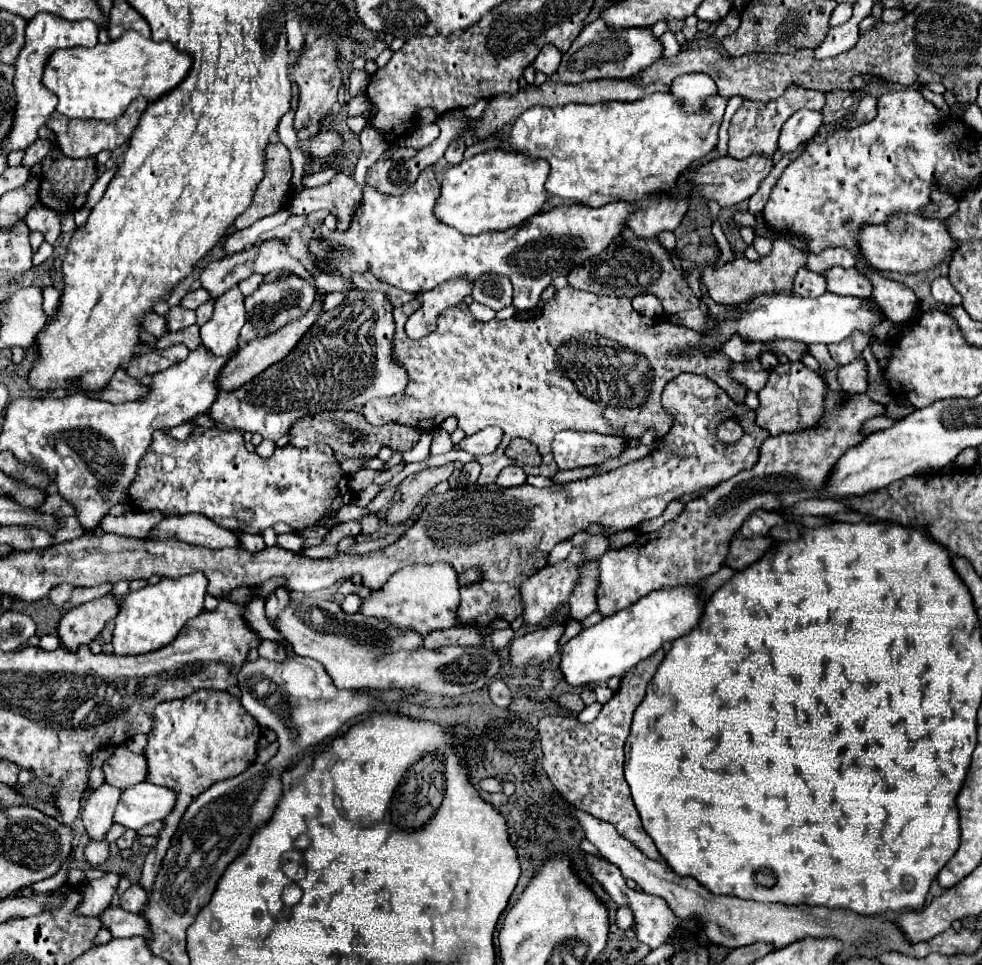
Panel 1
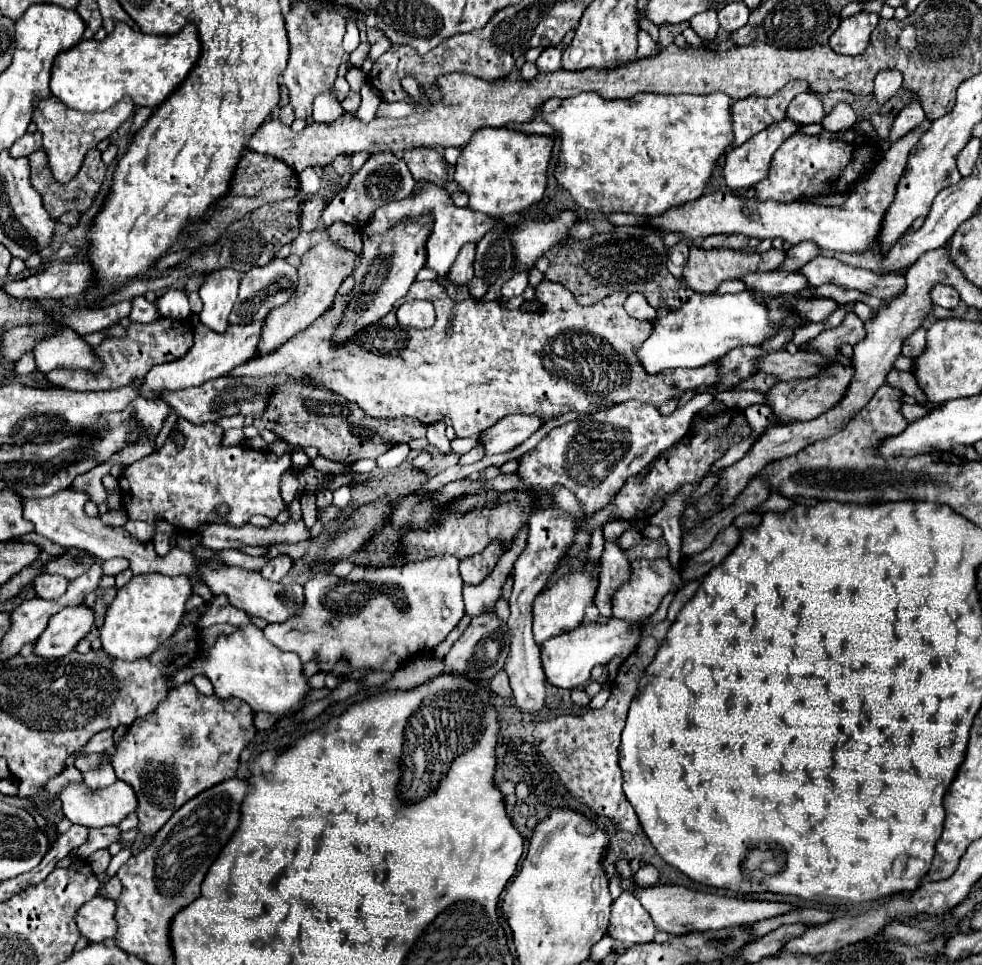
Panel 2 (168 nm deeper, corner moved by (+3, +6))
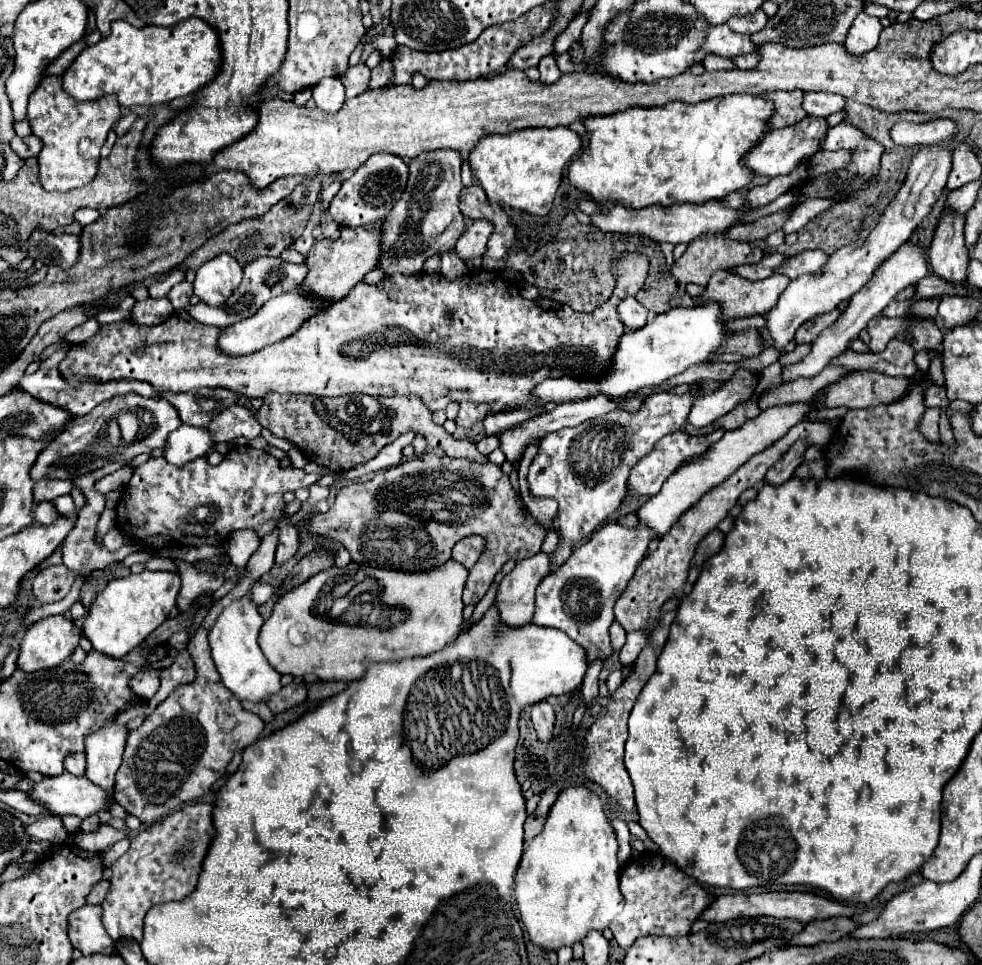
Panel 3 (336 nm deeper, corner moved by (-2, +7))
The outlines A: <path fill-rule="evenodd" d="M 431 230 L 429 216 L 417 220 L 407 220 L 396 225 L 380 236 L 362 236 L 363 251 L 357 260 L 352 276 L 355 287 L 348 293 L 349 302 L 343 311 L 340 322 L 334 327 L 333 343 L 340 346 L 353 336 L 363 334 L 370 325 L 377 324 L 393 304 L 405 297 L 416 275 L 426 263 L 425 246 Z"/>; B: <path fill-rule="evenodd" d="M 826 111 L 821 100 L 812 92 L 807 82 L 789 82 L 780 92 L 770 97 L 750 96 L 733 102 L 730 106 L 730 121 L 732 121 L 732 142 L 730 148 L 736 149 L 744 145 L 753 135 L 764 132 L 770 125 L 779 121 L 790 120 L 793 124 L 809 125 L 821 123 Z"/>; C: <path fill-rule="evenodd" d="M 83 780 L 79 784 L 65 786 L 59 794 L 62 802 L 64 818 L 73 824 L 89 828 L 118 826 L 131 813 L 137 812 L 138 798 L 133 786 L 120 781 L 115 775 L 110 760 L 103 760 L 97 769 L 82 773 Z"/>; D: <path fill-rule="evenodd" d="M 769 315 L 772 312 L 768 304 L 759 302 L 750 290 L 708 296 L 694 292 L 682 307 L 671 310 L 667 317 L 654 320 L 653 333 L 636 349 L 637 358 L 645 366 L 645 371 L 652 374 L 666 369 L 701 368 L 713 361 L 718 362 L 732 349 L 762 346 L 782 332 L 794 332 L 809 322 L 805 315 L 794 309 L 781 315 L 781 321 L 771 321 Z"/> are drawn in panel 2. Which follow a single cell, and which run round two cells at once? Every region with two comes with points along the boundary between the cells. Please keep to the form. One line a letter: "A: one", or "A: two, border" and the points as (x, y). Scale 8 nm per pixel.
A: one
B: two, border (810, 91), (798, 93), (788, 103), (785, 110), (786, 119)
C: two, border (117, 780), (107, 787), (97, 789), (88, 788), (82, 781)
D: one

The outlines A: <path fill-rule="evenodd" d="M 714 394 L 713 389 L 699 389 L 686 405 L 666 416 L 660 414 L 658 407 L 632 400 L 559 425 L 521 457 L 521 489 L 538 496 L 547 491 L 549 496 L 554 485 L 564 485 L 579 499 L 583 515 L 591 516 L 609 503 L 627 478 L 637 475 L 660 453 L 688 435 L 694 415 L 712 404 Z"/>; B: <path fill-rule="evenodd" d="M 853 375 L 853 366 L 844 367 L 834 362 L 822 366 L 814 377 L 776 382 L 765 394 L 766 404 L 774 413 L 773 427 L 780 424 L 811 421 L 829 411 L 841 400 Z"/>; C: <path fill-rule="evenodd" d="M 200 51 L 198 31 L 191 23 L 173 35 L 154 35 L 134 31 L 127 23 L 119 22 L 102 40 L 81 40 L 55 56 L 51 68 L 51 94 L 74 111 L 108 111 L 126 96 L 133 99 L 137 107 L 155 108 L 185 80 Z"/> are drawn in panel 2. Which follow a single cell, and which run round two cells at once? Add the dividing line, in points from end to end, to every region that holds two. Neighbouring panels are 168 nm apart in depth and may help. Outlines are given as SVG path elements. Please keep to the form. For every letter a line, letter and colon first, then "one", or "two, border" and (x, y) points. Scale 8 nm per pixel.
A: one
B: one
C: one

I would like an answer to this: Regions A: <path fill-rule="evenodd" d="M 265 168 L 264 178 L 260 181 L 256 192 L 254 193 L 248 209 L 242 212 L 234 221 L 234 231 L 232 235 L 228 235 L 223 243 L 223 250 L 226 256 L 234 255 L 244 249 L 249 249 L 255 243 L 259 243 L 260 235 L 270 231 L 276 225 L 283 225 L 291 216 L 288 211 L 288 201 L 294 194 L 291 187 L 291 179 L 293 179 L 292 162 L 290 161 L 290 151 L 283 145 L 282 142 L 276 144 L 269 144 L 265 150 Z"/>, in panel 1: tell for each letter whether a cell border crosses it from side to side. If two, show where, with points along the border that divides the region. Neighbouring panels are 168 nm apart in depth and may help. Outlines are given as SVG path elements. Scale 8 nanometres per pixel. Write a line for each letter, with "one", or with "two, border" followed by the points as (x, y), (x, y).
A: two, border (286, 208), (283, 207), (279, 211), (258, 219), (250, 226), (237, 230)

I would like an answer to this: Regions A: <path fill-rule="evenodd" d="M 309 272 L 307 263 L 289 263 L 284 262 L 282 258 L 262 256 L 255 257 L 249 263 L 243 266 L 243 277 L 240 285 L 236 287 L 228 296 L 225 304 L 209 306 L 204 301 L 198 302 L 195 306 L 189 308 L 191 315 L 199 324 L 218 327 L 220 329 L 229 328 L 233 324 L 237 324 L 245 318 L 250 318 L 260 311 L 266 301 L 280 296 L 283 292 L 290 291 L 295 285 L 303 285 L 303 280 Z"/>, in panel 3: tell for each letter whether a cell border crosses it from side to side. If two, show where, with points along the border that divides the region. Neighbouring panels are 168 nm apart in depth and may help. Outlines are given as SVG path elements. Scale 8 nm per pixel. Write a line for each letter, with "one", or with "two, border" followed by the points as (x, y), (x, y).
A: one

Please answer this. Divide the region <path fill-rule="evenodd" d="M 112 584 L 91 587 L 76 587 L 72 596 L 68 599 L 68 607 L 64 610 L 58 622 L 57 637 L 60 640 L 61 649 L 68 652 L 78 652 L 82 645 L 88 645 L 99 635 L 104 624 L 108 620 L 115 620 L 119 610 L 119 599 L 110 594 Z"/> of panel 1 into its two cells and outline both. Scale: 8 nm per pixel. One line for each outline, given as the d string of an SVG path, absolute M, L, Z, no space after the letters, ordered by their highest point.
M103 583L102 585L91 586L91 587L76 587L72 591L72 596L68 599L68 607L76 607L83 603L89 603L99 597L105 597L110 594L112 584Z
M111 594L76 607L67 607L57 627L61 649L78 652L82 645L90 644L108 620L115 620L118 610L119 599Z

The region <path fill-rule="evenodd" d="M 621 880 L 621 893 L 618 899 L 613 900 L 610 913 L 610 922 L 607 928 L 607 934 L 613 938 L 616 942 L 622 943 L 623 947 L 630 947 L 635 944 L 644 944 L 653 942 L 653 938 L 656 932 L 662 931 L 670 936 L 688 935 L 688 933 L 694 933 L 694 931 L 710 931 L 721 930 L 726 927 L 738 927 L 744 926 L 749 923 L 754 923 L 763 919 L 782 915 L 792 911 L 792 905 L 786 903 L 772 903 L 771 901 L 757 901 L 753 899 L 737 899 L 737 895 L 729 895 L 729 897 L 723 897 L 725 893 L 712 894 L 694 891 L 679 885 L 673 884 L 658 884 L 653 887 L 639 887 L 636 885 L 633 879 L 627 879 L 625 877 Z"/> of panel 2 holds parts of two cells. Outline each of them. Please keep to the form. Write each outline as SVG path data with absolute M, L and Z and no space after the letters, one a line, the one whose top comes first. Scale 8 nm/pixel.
M620 878L622 891L632 893L641 902L654 921L658 931L670 936L688 935L694 931L721 930L726 927L744 926L763 919L782 915L792 911L792 905L786 903L772 903L771 901L757 901L753 899L737 899L737 895L723 897L725 893L712 894L694 891L679 885L658 884L653 887L639 887L633 879Z
M622 891L618 899L613 900L610 913L610 922L607 928L607 934L616 942L622 943L623 947L630 947L635 944L644 944L653 942L653 938L658 930L655 928L654 921L645 908L641 906L641 902L632 895Z

